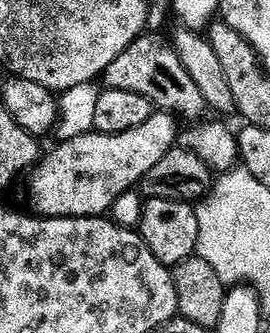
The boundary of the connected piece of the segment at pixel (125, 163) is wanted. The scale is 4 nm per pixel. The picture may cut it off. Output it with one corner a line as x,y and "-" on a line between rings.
155,110
148,121
144,121
144,125
136,125
136,129
128,129
124,133
89,133
61,140
60,147
50,156
47,154
33,172
34,180
30,183
33,210
39,216
52,219
105,216
123,193
137,188
137,183
141,179
143,182
152,169
156,169
164,153
175,147
180,139
178,126
180,123
175,116

